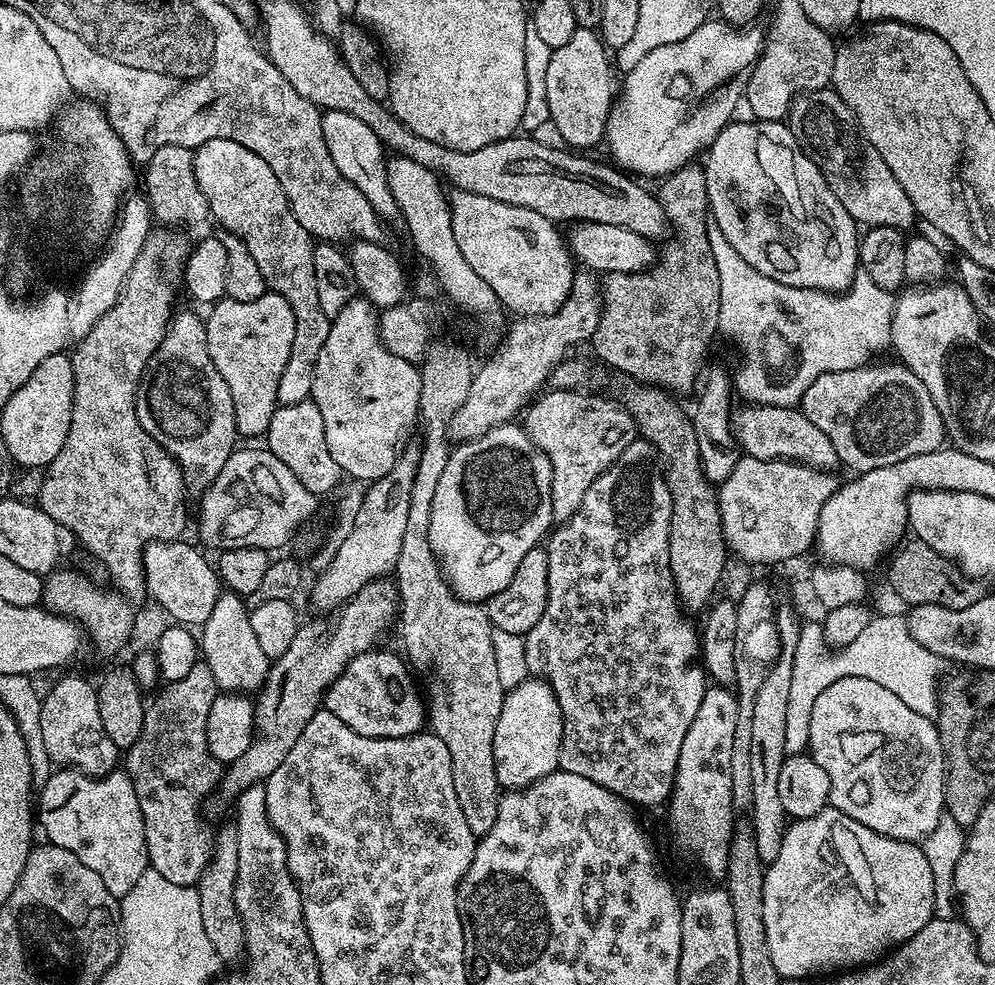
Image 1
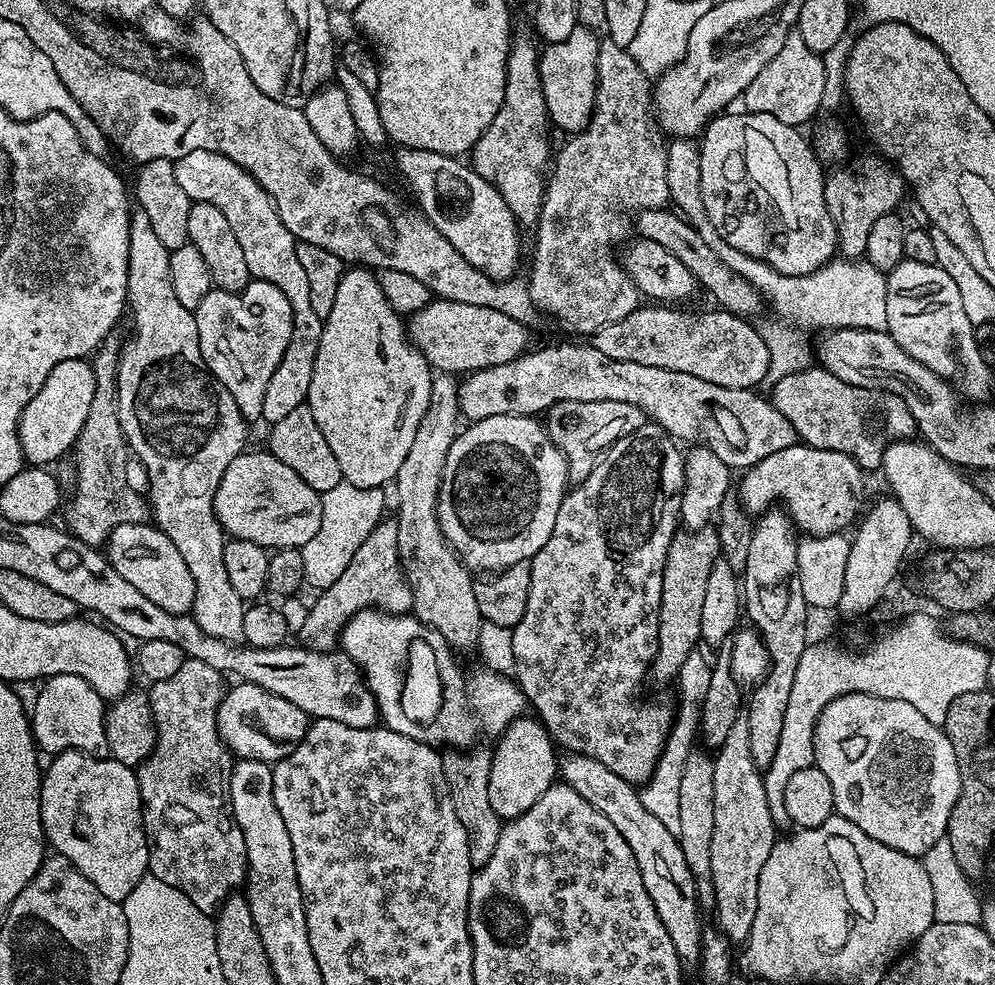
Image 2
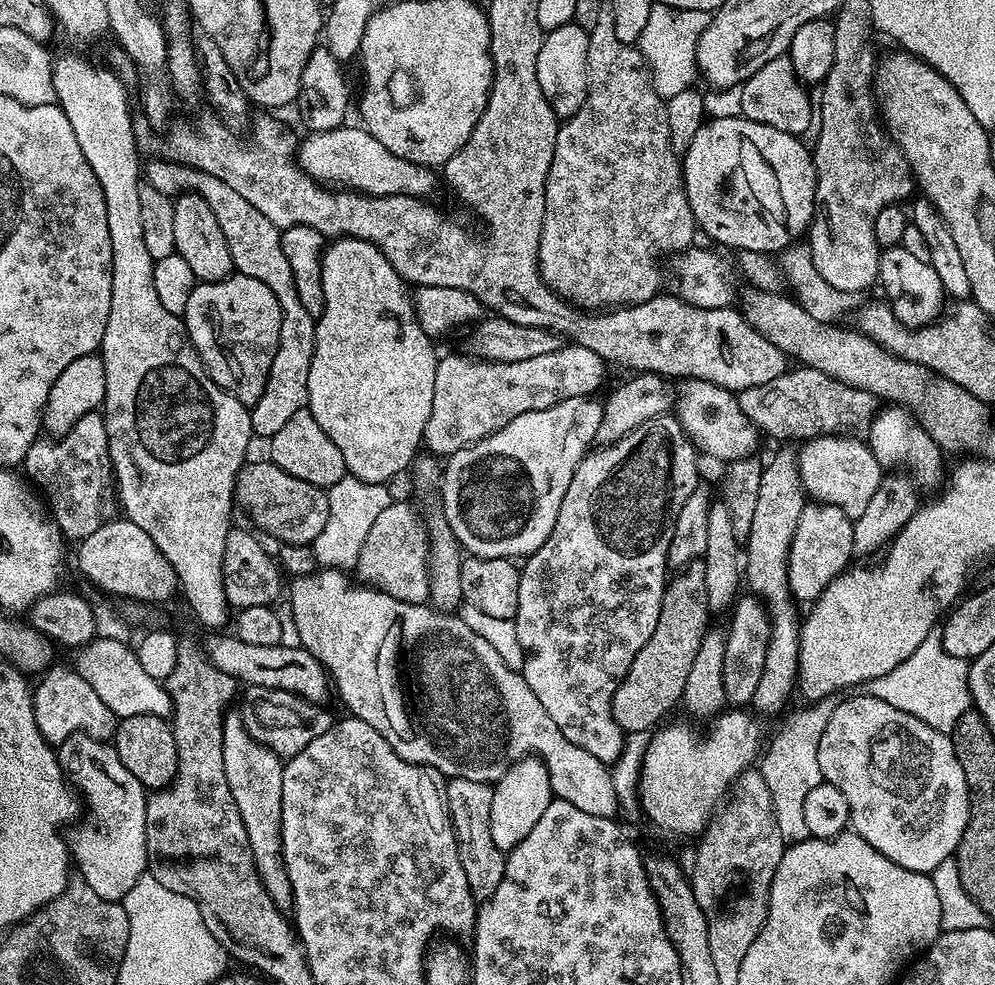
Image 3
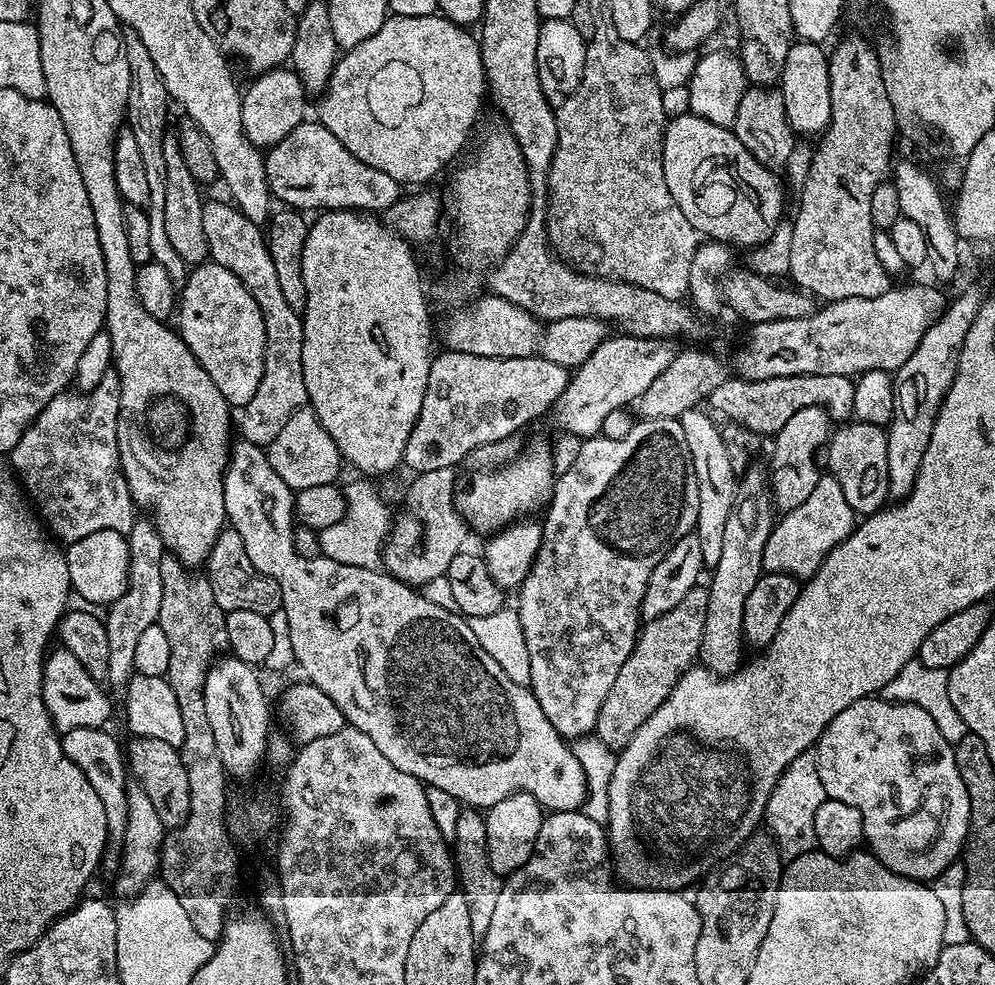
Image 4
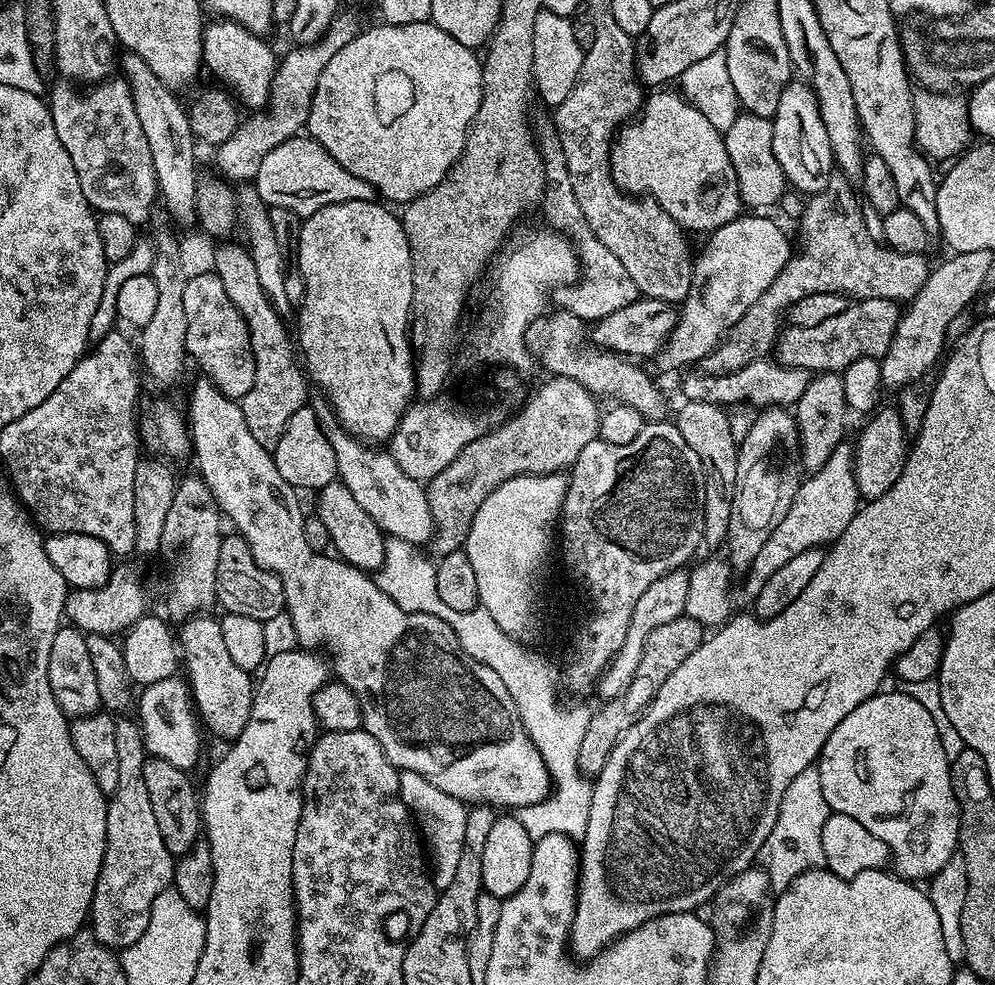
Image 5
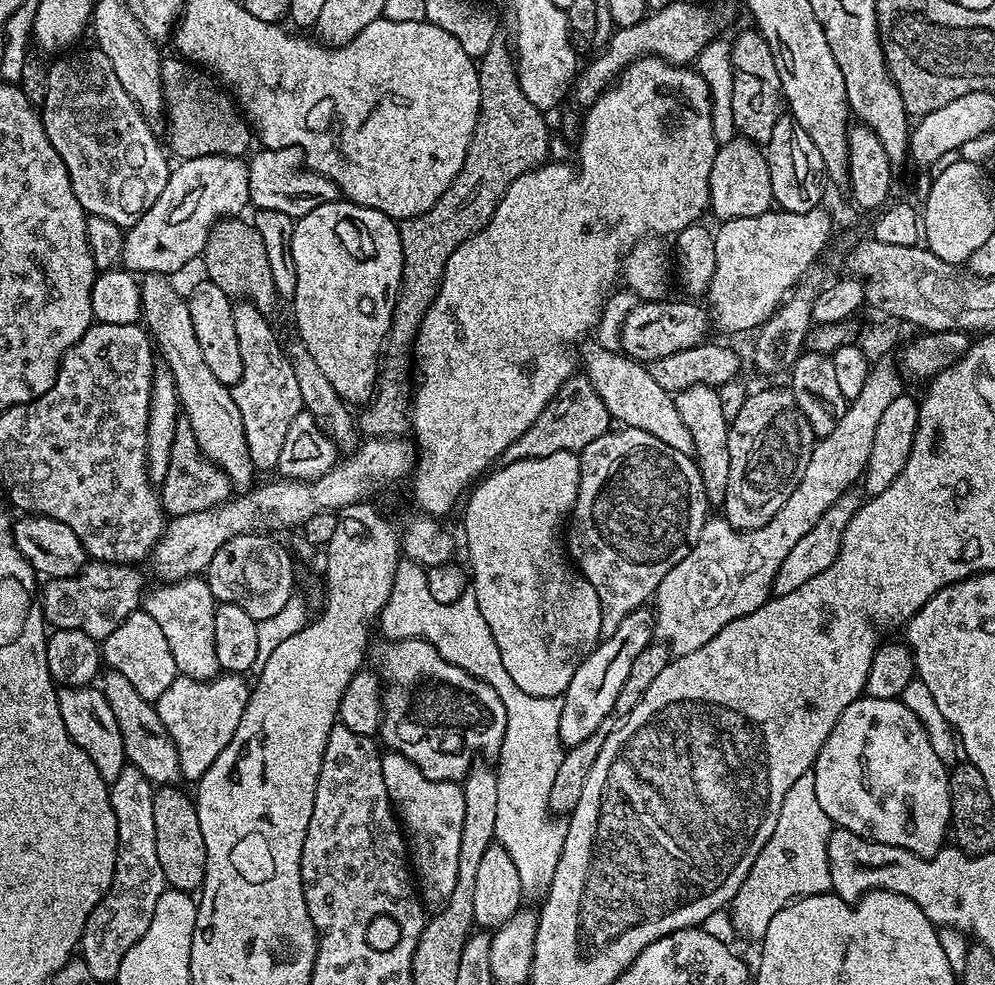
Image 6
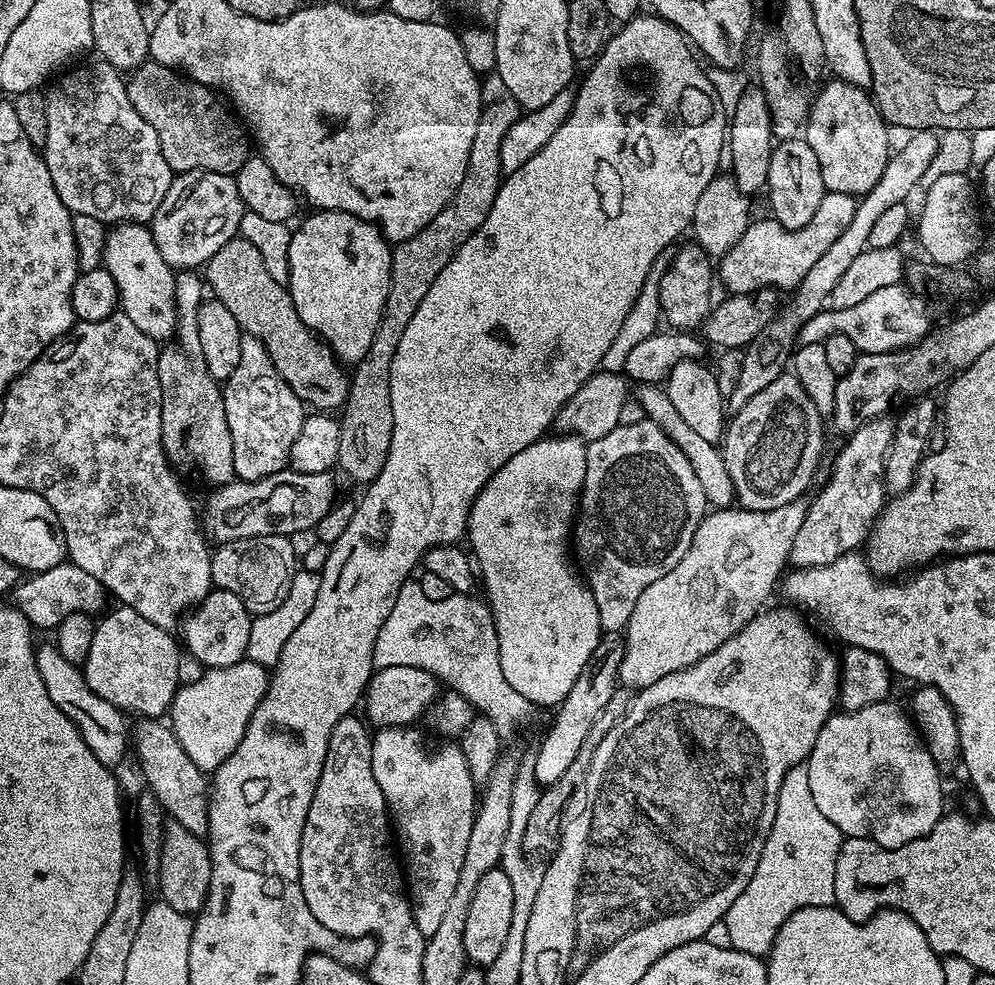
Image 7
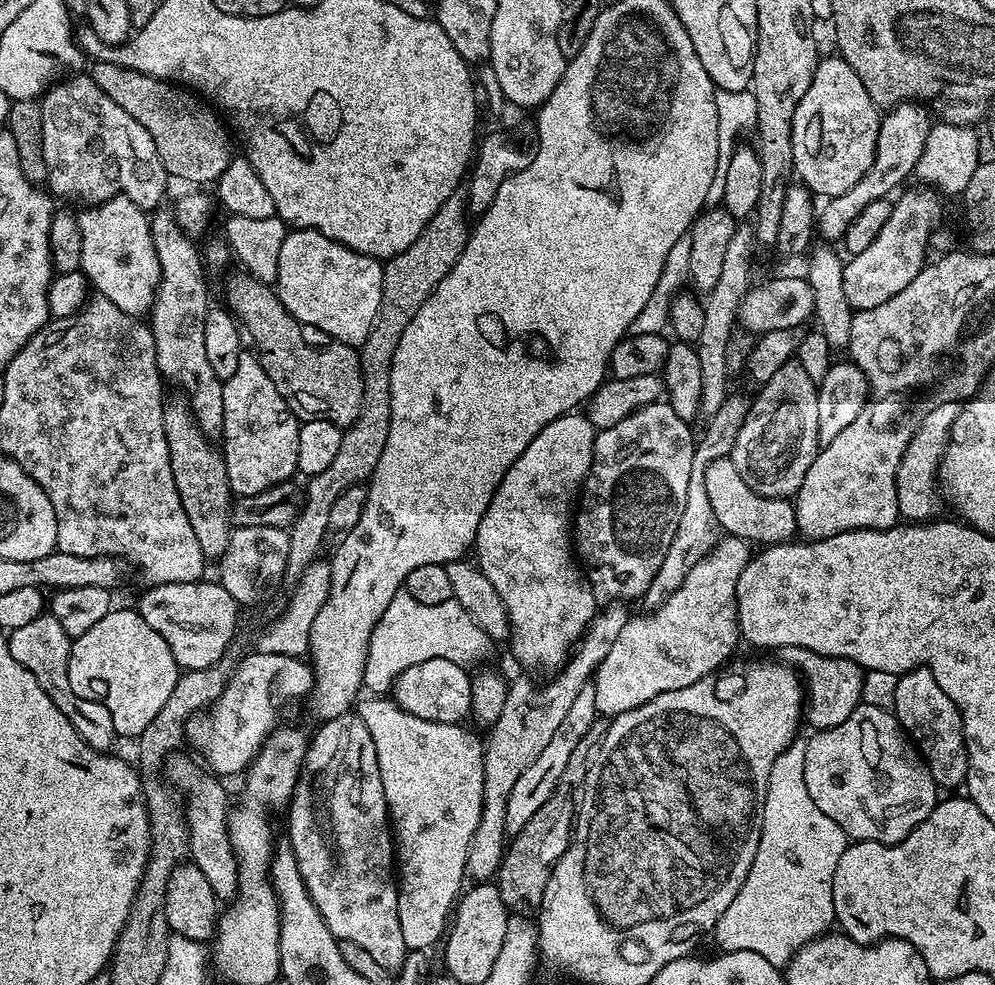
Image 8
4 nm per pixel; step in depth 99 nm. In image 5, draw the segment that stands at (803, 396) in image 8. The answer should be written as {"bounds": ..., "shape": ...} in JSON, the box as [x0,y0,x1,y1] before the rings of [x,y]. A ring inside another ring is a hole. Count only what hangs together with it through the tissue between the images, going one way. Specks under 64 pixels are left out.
{"bounds":[726,407,800,569],"shape":[[[787,407],[765,408],[750,426],[750,434],[738,442],[738,478],[734,478],[734,502],[730,510],[730,530],[726,541],[726,560],[733,569],[751,569],[766,538],[786,518],[790,502],[800,488],[800,431],[795,415]]]}

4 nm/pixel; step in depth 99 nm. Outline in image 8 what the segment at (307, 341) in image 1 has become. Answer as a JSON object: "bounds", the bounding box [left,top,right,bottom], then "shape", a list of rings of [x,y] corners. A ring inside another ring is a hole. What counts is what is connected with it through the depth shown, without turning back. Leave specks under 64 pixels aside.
{"bounds":[222,351,301,497],"shape":[[[241,351],[238,366],[234,374],[224,381],[222,390],[222,406],[224,407],[224,431],[222,433],[222,451],[226,462],[226,478],[230,478],[230,486],[237,497],[258,496],[279,484],[287,484],[297,475],[298,466],[298,430],[301,421],[286,406],[282,394],[274,390],[274,382],[260,365],[259,355],[251,351]]]}

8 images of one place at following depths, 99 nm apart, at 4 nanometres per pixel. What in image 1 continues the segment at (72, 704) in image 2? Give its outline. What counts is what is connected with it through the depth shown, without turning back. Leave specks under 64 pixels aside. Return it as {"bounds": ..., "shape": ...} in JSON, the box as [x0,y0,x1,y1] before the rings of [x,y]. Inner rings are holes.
{"bounds":[40,676,118,778],"shape":[[[64,676],[48,693],[43,693],[40,705],[42,738],[53,765],[67,766],[93,778],[107,776],[117,767],[118,749],[106,735],[102,718],[98,718],[98,698],[93,681],[83,680],[80,676]]]}

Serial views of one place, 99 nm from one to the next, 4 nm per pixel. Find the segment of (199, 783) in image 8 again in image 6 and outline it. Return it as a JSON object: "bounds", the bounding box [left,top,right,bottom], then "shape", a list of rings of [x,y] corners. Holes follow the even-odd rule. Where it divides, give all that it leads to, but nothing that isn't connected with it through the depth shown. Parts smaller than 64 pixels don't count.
{"bounds":[98,670,181,786],"shape":[[[111,670],[105,671],[99,677],[98,687],[106,702],[110,702],[110,710],[118,722],[118,730],[122,730],[125,761],[142,770],[144,777],[154,786],[175,785],[181,779],[178,750],[166,726],[162,726],[162,718],[158,718],[155,703],[142,698],[142,694],[134,690],[134,686],[125,676]]]}

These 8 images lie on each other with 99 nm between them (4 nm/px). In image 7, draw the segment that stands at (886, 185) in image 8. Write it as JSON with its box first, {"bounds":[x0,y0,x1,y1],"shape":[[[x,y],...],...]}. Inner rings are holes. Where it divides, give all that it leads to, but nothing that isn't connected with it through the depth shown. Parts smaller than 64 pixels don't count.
{"bounds":[718,191,858,294],"shape":[[[825,191],[814,218],[798,230],[786,230],[775,218],[753,219],[738,242],[718,260],[718,280],[724,283],[729,293],[751,294],[761,288],[794,290],[806,278],[810,266],[826,254],[826,249],[840,237],[842,230],[854,219],[858,200],[850,194]]]}

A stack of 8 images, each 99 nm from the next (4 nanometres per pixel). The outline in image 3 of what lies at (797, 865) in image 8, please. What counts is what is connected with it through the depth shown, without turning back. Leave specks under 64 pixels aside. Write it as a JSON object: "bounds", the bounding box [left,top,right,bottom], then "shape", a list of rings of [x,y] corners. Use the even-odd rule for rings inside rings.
{"bounds":[758,698,834,844],"shape":[[[820,698],[809,704],[812,704],[809,708],[804,708],[789,718],[784,733],[773,742],[768,753],[767,750],[763,753],[762,763],[758,768],[764,775],[766,786],[770,786],[770,798],[774,802],[778,830],[788,844],[809,839],[802,806],[806,802],[806,794],[810,794],[810,790],[814,790],[814,786],[818,786],[824,780],[822,770],[818,766],[818,742],[822,738],[822,730],[826,730],[826,722],[830,718],[834,704],[828,698]]]}

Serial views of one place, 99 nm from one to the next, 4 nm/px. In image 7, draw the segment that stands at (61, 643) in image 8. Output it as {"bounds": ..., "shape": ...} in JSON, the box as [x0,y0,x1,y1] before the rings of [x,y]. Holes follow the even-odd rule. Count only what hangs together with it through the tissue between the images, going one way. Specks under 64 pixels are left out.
{"bounds":[36,643,130,769],"shape":[[[55,643],[39,645],[36,648],[36,665],[38,674],[42,674],[42,682],[46,682],[46,694],[50,694],[50,702],[74,722],[74,726],[82,734],[82,742],[90,746],[90,754],[98,758],[108,768],[115,769],[116,764],[124,760],[124,751],[130,748],[130,724],[127,724],[125,713],[116,708],[106,698],[98,698],[94,690],[88,688],[84,673],[77,665],[72,664],[56,649]]]}

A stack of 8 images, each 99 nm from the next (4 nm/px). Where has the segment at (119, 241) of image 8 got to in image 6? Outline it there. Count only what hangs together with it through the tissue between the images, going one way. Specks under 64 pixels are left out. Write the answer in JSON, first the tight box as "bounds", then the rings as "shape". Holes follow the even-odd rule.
{"bounds":[140,274,258,485],"shape":[[[164,274],[145,275],[140,280],[140,297],[143,323],[162,362],[174,374],[176,393],[187,422],[194,430],[194,436],[198,438],[198,446],[202,446],[205,454],[232,479],[233,485],[251,485],[252,475],[257,475],[258,469],[246,444],[242,414],[238,414],[238,406],[234,406],[231,387],[218,382],[206,363],[206,357],[202,355],[202,349],[198,347],[194,322],[190,322],[187,299],[175,293],[169,277]]]}

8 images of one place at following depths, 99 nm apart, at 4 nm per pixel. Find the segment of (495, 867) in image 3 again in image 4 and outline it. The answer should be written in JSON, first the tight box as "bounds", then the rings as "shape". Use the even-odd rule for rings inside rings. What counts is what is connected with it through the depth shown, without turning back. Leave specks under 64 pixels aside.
{"bounds":[454,806,504,938],"shape":[[[469,806],[461,807],[458,814],[458,826],[454,826],[454,863],[458,877],[459,891],[466,898],[466,910],[470,910],[470,930],[478,938],[484,937],[490,927],[498,897],[502,895],[504,877],[498,875],[494,866],[490,866],[488,847],[486,846],[486,822],[483,811]]]}

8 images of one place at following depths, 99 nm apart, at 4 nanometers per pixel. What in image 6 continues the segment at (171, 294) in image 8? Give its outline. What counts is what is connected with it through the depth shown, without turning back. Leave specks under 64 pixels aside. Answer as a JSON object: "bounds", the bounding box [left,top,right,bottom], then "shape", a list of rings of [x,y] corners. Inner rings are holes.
{"bounds":[159,419,234,517],"shape":[[[180,419],[174,430],[174,444],[170,446],[170,466],[164,483],[159,485],[160,501],[169,517],[198,514],[227,502],[234,492],[232,479],[198,446],[198,438],[188,424]]]}

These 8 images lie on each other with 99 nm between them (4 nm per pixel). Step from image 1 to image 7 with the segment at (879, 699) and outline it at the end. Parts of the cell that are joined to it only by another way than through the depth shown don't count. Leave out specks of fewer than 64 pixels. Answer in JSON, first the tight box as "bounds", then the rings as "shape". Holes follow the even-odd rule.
{"bounds":[806,702,945,848],"shape":[[[892,702],[867,704],[862,706],[862,710],[853,712],[837,711],[822,726],[822,730],[818,730],[818,738],[806,763],[810,774],[810,794],[814,794],[814,802],[818,805],[818,810],[822,810],[822,814],[826,814],[826,818],[830,818],[830,822],[834,822],[834,826],[838,826],[838,830],[845,837],[863,836],[864,839],[873,840],[875,844],[880,844],[884,848],[897,848],[915,840],[923,840],[924,835],[940,821],[941,816],[945,815],[944,788],[940,785],[941,769],[936,767],[934,758],[930,758],[928,748],[920,739],[920,734],[912,723],[909,713],[905,709],[903,712],[902,709],[895,708]]]}

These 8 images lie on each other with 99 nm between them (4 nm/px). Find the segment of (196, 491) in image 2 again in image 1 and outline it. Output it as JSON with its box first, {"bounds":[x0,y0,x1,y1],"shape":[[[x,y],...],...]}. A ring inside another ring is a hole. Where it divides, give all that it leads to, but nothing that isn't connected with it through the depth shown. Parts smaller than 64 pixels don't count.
{"bounds":[136,311,270,694],"shape":[[[180,311],[175,315],[164,341],[148,359],[148,369],[145,370],[136,391],[136,414],[141,420],[160,418],[161,432],[176,434],[174,457],[184,472],[185,481],[191,487],[193,484],[197,490],[203,490],[210,482],[214,482],[214,478],[218,478],[218,470],[226,466],[226,458],[230,458],[237,447],[238,433],[234,422],[234,398],[230,398],[230,386],[226,386],[222,374],[218,374],[218,366],[214,366],[210,358],[204,320],[201,317],[196,317],[192,312]],[[221,591],[218,602],[214,602],[214,610],[210,610],[210,618],[206,618],[198,632],[203,663],[210,666],[217,689],[228,694],[252,694],[255,688],[263,686],[268,672],[270,676],[269,658],[250,626],[248,613],[241,597],[234,592]]]}

